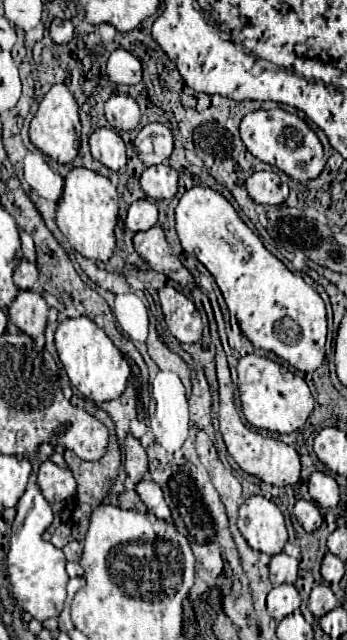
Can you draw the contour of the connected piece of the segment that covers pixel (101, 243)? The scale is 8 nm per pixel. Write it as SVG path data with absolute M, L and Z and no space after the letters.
M72 168L64 180L62 196L56 204L56 224L68 238L70 246L82 256L98 262L108 260L116 248L114 226L118 222L118 192L116 186L102 174L88 168Z

